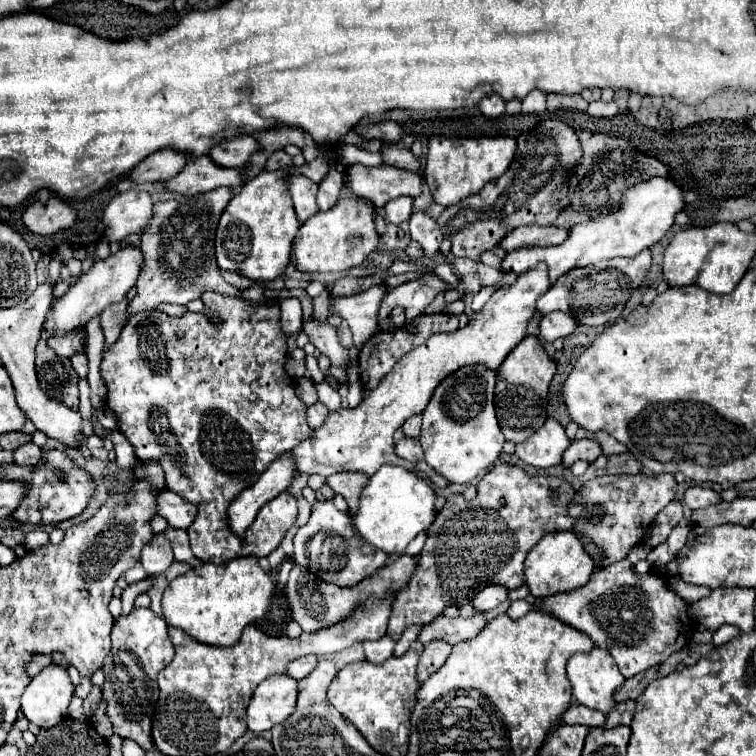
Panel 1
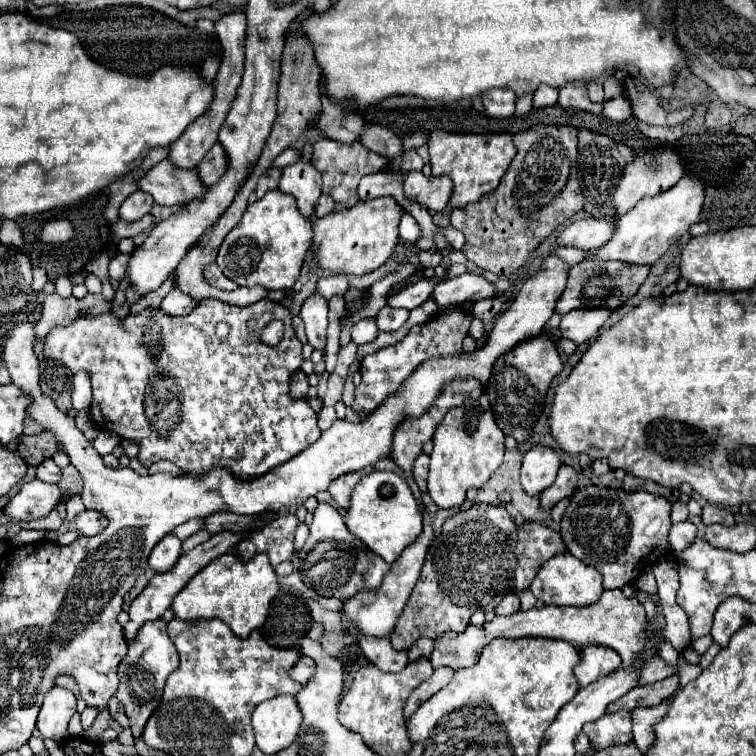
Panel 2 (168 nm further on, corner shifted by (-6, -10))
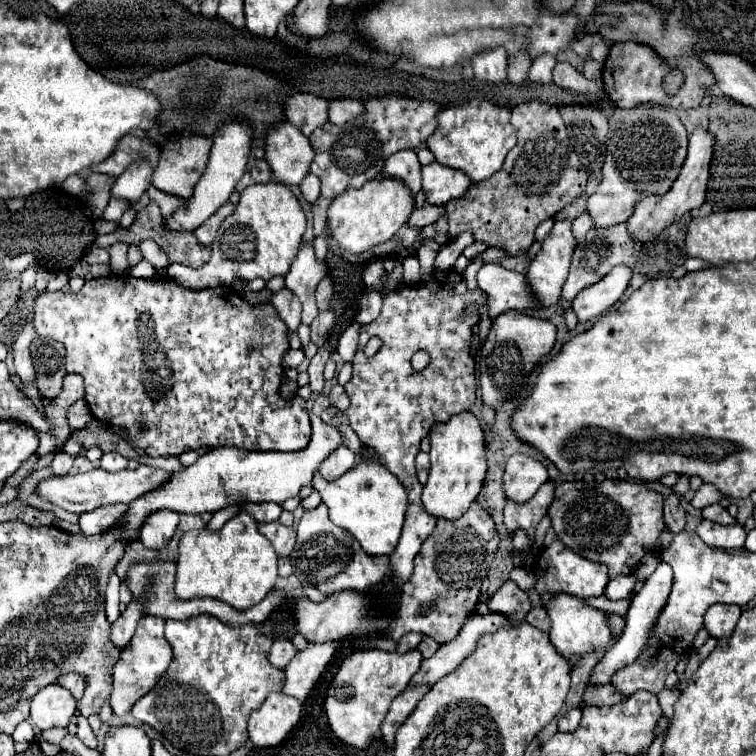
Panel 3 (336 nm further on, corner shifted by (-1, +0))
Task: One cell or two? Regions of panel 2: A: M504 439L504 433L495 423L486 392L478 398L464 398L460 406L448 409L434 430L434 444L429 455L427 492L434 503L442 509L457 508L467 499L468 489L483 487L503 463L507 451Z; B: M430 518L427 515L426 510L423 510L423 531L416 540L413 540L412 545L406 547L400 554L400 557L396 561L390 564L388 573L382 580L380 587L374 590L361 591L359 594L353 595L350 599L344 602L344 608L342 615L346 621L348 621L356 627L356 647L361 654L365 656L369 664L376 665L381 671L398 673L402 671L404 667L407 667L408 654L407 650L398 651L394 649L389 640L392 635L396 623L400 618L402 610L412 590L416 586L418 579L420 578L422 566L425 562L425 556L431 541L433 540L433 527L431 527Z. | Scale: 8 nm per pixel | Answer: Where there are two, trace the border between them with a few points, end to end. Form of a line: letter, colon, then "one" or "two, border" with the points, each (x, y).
A: one
B: two, border (356, 635), (372, 636), (388, 638)

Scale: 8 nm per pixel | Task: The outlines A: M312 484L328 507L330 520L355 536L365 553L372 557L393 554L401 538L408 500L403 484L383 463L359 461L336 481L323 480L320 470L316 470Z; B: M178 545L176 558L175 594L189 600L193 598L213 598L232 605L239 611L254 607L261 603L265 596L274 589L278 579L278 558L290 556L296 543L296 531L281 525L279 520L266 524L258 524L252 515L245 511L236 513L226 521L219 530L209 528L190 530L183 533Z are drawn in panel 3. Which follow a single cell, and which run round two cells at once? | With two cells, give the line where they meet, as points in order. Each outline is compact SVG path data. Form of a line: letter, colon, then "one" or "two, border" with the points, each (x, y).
A: one
B: two, border (258, 524), (258, 530), (270, 543), (278, 557)

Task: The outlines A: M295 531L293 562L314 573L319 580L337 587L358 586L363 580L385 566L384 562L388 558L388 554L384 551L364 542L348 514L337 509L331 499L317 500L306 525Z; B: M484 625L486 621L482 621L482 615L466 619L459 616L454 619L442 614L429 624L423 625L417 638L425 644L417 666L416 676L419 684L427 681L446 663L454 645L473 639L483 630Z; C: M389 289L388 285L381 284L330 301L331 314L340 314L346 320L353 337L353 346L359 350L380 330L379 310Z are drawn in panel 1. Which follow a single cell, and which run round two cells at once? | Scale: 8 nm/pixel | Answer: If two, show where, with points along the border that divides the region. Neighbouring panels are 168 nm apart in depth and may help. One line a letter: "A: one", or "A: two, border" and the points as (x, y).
A: one
B: two, border (425, 644), (434, 639), (441, 639), (453, 645)
C: one

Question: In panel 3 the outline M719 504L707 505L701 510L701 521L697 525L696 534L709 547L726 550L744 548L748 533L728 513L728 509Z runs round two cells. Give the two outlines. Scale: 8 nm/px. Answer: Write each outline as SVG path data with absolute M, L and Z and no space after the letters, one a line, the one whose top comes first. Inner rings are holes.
M717 504L707 505L703 510L701 510L701 519L713 521L713 523L719 523L719 525L733 525L736 523L735 517L732 517L728 513L728 509L721 507Z
M701 519L696 528L703 543L718 549L742 549L745 546L747 534L742 525L737 522L733 525L719 525L713 521Z

